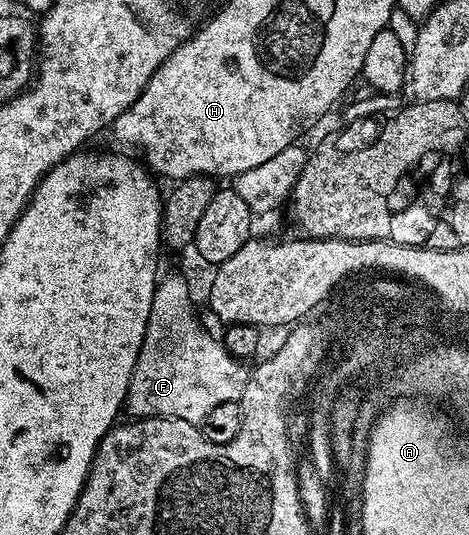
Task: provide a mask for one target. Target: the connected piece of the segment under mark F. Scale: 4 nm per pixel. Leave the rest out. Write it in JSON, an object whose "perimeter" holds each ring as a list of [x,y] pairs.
{"perimeter":[[[168,274],[156,283],[154,300],[150,308],[150,320],[144,333],[144,343],[134,364],[132,379],[128,385],[126,410],[133,419],[177,418],[197,424],[204,422],[206,416],[218,404],[239,402],[250,377],[250,370],[241,359],[232,354],[219,337],[211,338],[204,331],[202,323],[196,319],[196,306],[192,303],[192,290],[180,274]]]}

